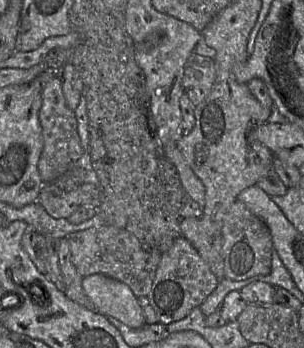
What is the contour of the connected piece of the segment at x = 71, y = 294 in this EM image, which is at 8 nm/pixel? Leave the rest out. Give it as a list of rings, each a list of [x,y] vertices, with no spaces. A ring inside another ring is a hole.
[[[68,238],[60,239],[59,265],[61,268],[65,295],[90,311],[96,311],[94,303],[89,299],[82,287],[83,276],[79,274],[72,261]]]

